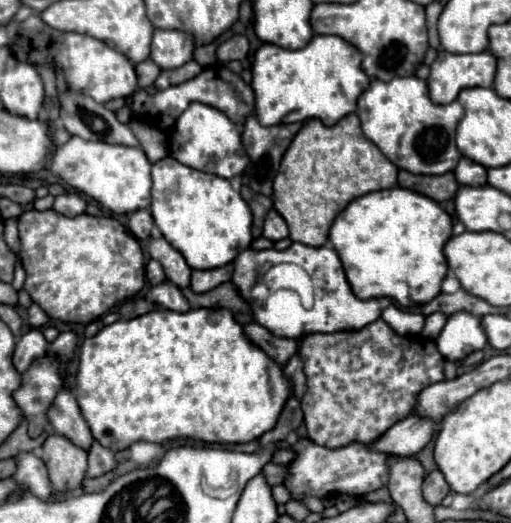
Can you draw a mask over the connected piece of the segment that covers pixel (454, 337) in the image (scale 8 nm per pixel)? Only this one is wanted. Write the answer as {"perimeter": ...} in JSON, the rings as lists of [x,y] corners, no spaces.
{"perimeter":[[[452,314],[434,344],[446,360],[456,362],[470,352],[482,350],[486,346],[486,334],[482,334],[480,318],[474,318],[474,314]]]}

